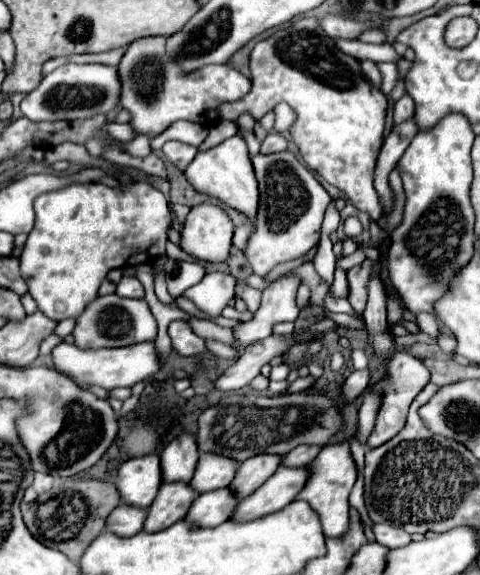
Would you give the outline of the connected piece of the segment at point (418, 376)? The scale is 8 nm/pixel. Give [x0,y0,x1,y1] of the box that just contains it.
[367,352,431,448]

